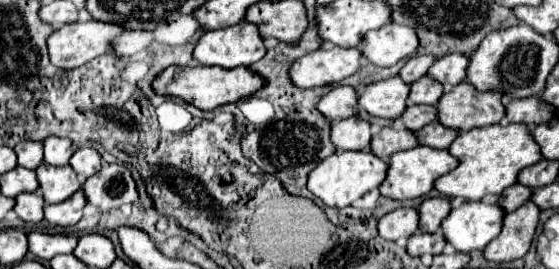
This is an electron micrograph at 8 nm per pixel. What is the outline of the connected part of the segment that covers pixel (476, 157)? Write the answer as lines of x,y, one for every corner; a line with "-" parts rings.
500,122
494,126
472,128
468,132
460,132
454,144
448,146
448,152
458,160
458,166
440,176
434,182
434,188
446,196
448,200
462,198
466,201
483,201
486,204
498,204
500,194
516,182
516,176
526,166
540,162
542,154
538,152
538,144
530,140
530,130
522,124
506,124

